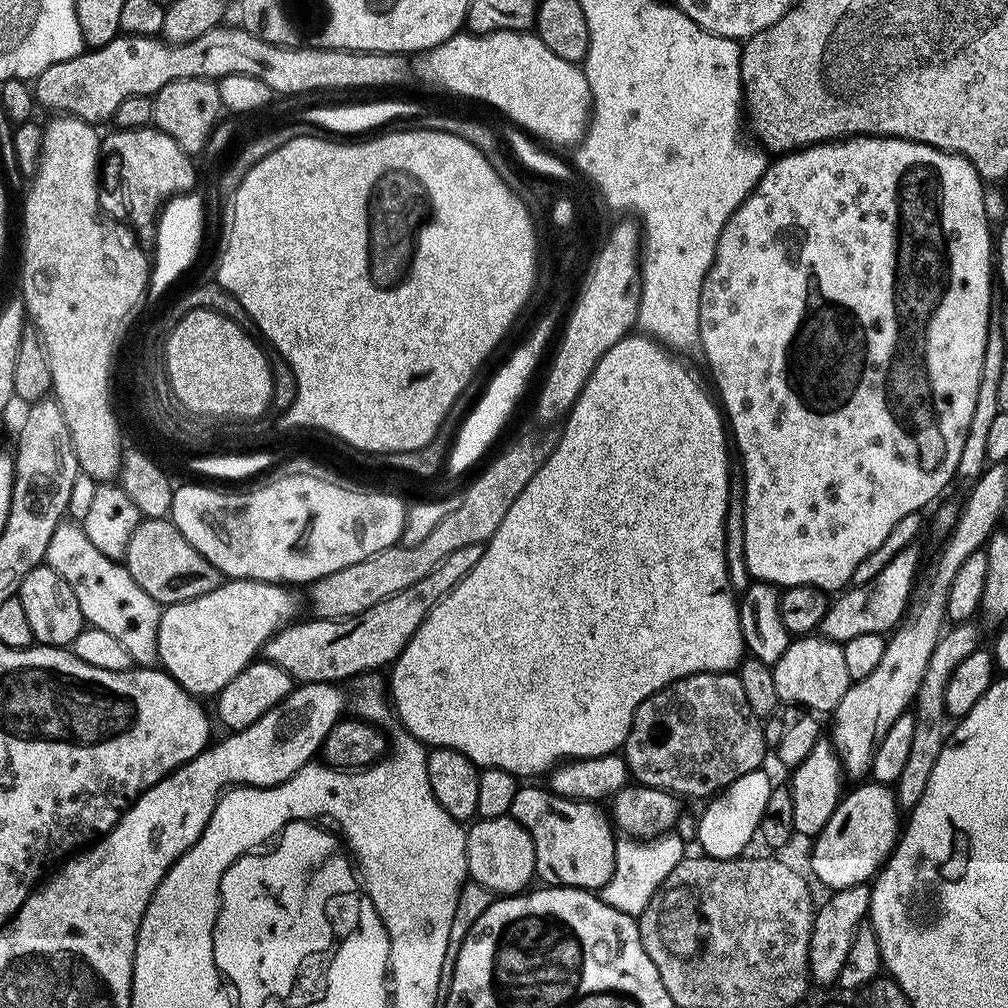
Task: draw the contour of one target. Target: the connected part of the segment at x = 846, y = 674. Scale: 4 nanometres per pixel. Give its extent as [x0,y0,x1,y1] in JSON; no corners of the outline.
[772,634,854,714]

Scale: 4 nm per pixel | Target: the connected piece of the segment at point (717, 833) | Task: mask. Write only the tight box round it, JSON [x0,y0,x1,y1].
[696,770,774,860]

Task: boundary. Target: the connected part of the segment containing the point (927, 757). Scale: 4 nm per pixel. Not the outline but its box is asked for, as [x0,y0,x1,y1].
[894,622,982,814]

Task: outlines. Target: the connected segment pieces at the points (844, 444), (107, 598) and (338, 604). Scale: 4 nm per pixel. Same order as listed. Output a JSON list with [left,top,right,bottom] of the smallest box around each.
[[699,136,994,594],[45,520,161,667],[312,440,546,620]]

